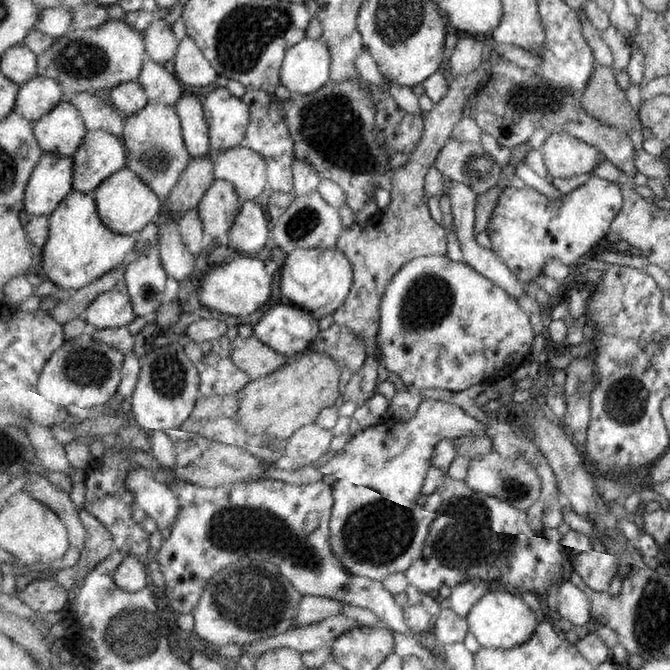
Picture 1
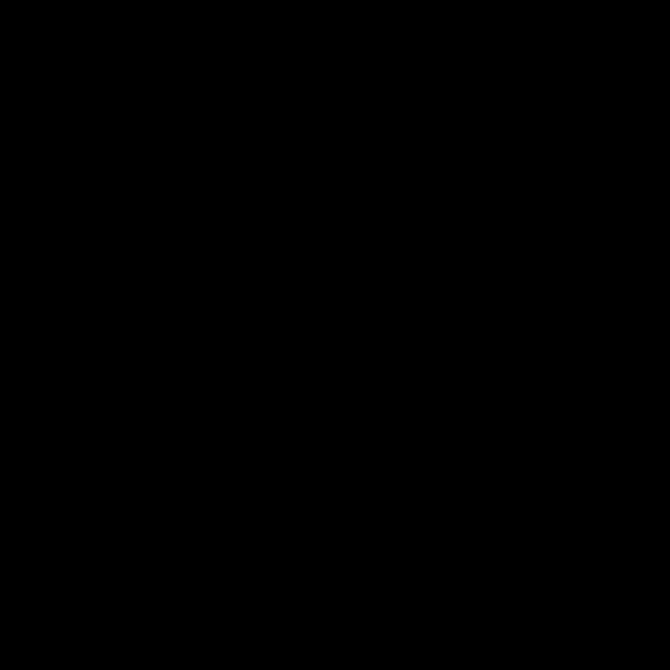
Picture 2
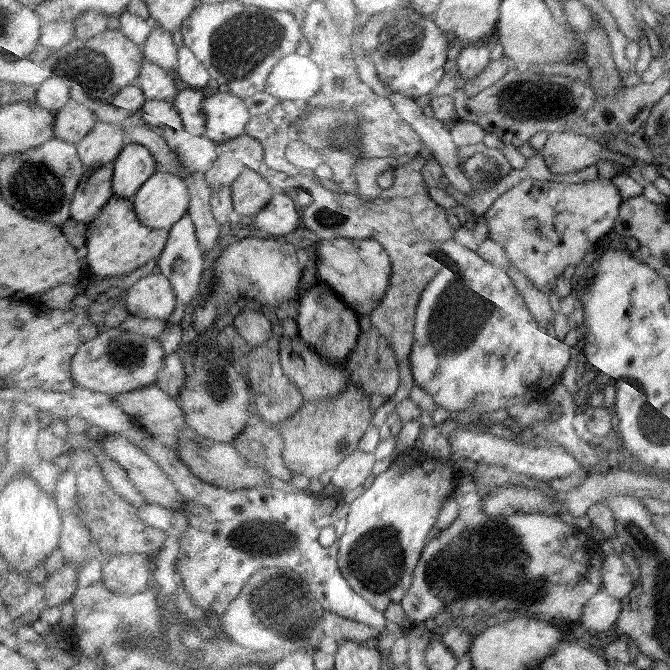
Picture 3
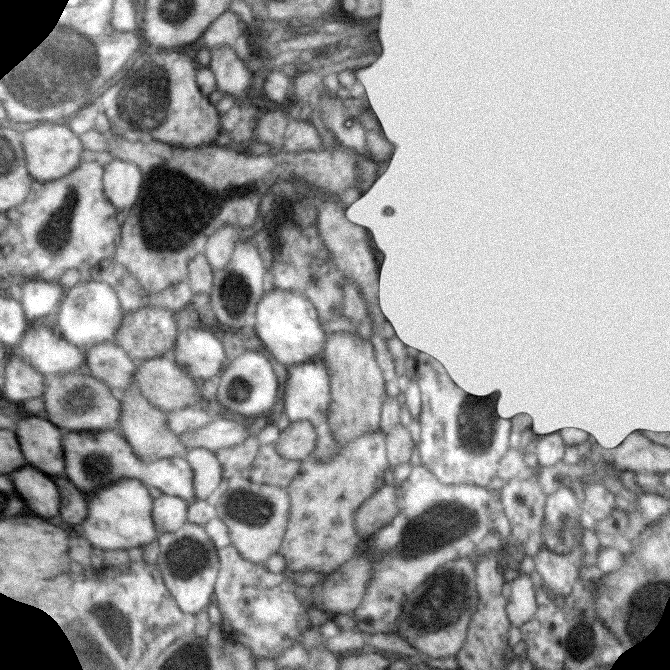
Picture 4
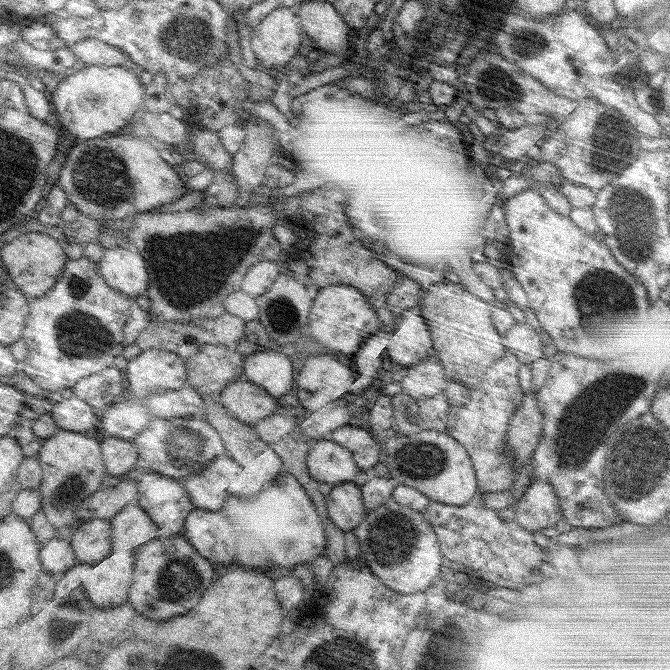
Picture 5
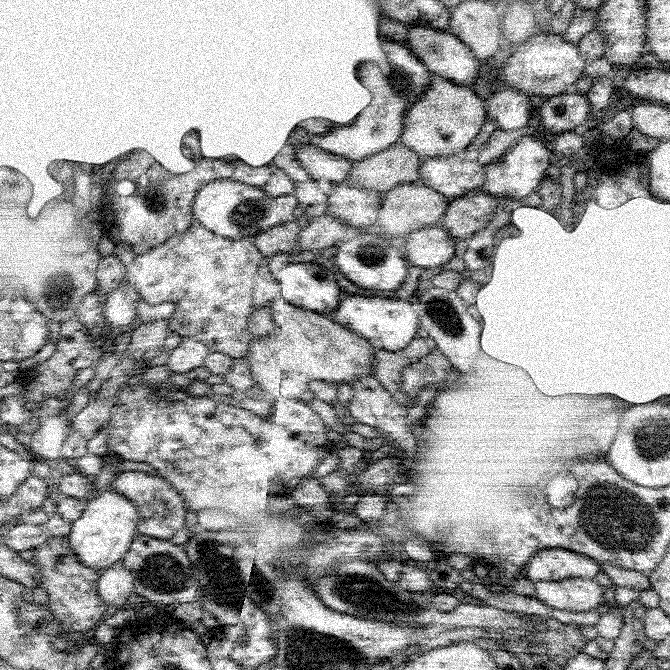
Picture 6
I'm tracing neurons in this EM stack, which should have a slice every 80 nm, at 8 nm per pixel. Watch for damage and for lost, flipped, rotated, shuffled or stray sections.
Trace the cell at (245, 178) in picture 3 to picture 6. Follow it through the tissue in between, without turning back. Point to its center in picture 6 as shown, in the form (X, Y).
(410, 209)

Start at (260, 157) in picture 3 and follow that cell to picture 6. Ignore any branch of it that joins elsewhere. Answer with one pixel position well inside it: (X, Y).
(465, 218)

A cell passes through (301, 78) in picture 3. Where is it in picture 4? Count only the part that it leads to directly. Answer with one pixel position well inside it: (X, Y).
(123, 181)

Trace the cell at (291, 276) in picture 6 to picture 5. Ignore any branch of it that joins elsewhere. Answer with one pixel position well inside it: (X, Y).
(406, 335)

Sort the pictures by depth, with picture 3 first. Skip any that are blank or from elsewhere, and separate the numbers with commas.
3, 1, 5, 4, 6

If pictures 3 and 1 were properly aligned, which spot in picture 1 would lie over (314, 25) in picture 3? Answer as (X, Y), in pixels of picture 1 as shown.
(316, 9)

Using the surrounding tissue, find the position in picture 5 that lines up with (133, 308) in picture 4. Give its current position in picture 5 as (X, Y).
(193, 356)

